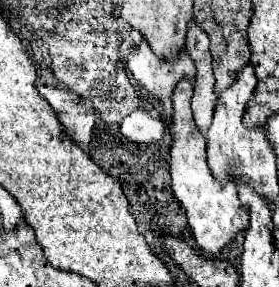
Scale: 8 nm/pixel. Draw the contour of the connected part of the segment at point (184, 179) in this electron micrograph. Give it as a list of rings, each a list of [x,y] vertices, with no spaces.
[[[185,78],[175,86],[173,92],[173,144],[171,144],[171,187],[175,198],[185,210],[187,224],[191,228],[191,236],[199,246],[197,254],[201,256],[217,256],[223,248],[227,248],[239,234],[245,234],[249,228],[249,216],[241,208],[237,198],[235,182],[229,180],[225,186],[219,186],[207,166],[205,154],[205,138],[197,130],[191,114],[191,96],[193,96],[193,80]]]

